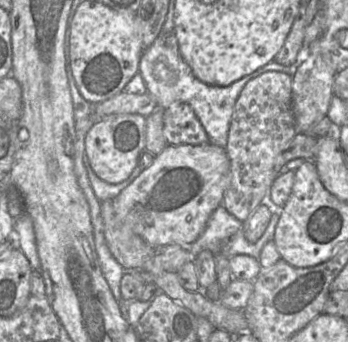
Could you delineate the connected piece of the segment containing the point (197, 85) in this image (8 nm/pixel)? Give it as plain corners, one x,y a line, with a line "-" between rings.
162,31
152,45
144,50
139,63
139,73
144,80
147,92
156,100
158,107
166,109
174,102
189,104
206,131
209,142
223,148
227,145
228,132
236,100
246,83
268,71
292,75
293,68
271,61
229,86
207,85
193,75
191,68
183,60
174,32
162,34

